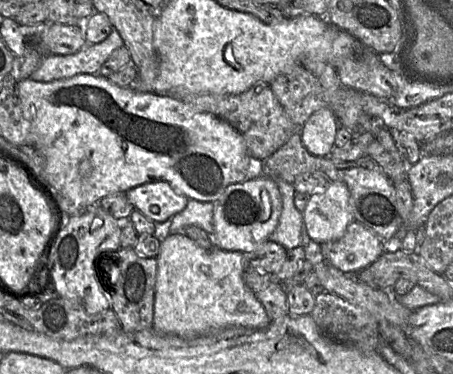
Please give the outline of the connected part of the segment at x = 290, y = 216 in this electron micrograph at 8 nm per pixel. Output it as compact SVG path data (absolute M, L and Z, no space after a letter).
M274 179L282 198L282 212L278 225L269 240L282 245L287 251L302 245L303 216L294 204L294 185Z

